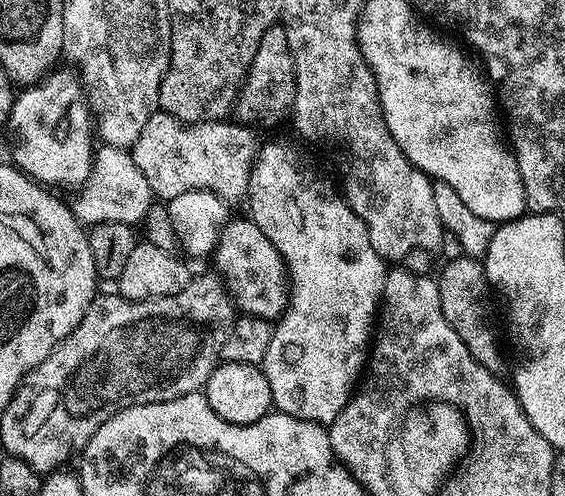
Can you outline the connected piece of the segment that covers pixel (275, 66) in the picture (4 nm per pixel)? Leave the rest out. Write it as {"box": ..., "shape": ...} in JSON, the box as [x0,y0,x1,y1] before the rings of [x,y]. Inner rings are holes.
{"box":[233,23,294,130],"shape":[[[277,23],[265,30],[265,38],[261,38],[261,46],[257,46],[257,54],[253,54],[253,62],[239,90],[239,99],[235,102],[233,116],[238,123],[255,130],[275,128],[286,116],[288,119],[292,115],[294,106],[293,54],[289,50],[289,38],[285,38],[282,23]]]}

